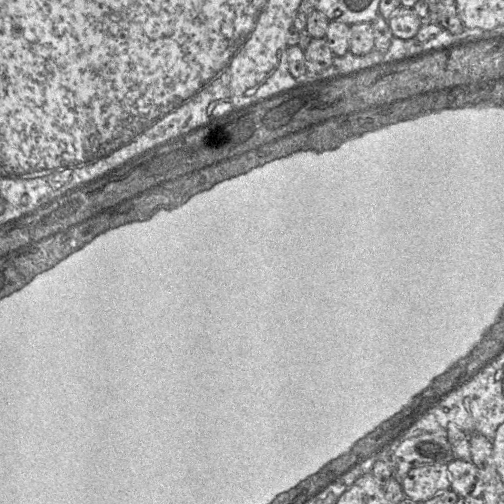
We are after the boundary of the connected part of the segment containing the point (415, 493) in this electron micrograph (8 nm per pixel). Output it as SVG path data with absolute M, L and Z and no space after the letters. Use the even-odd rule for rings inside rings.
M443 465L415 467L407 473L401 484L406 497L417 503L449 490L451 485L447 466Z

